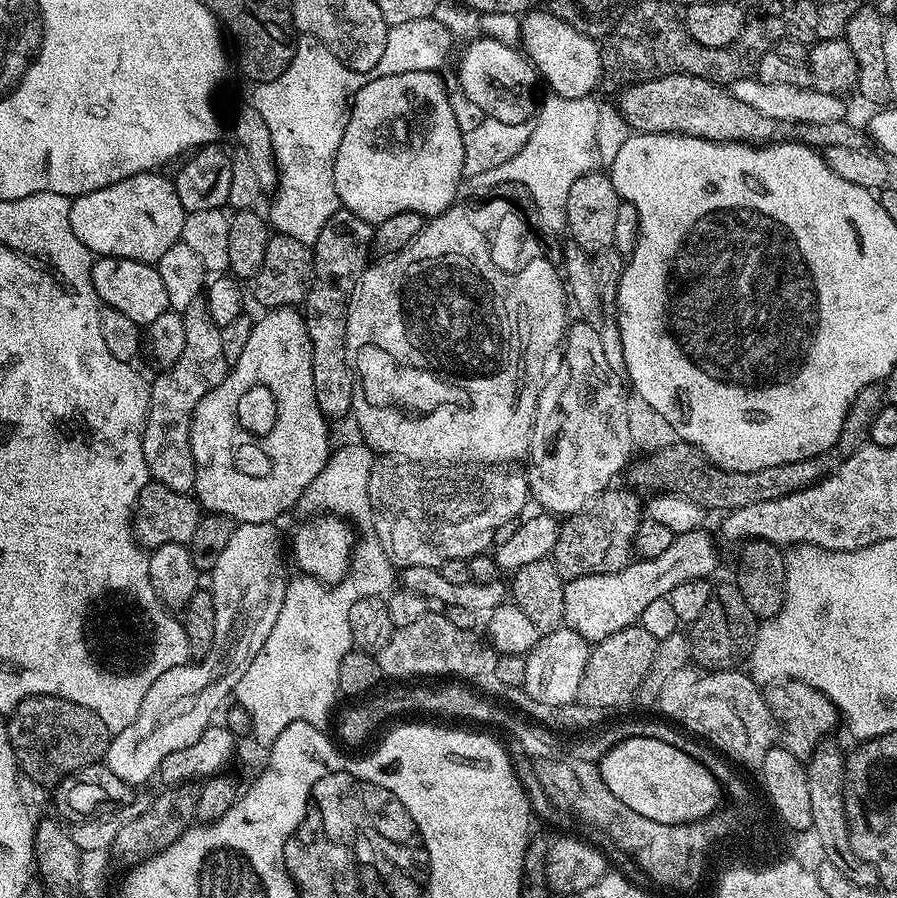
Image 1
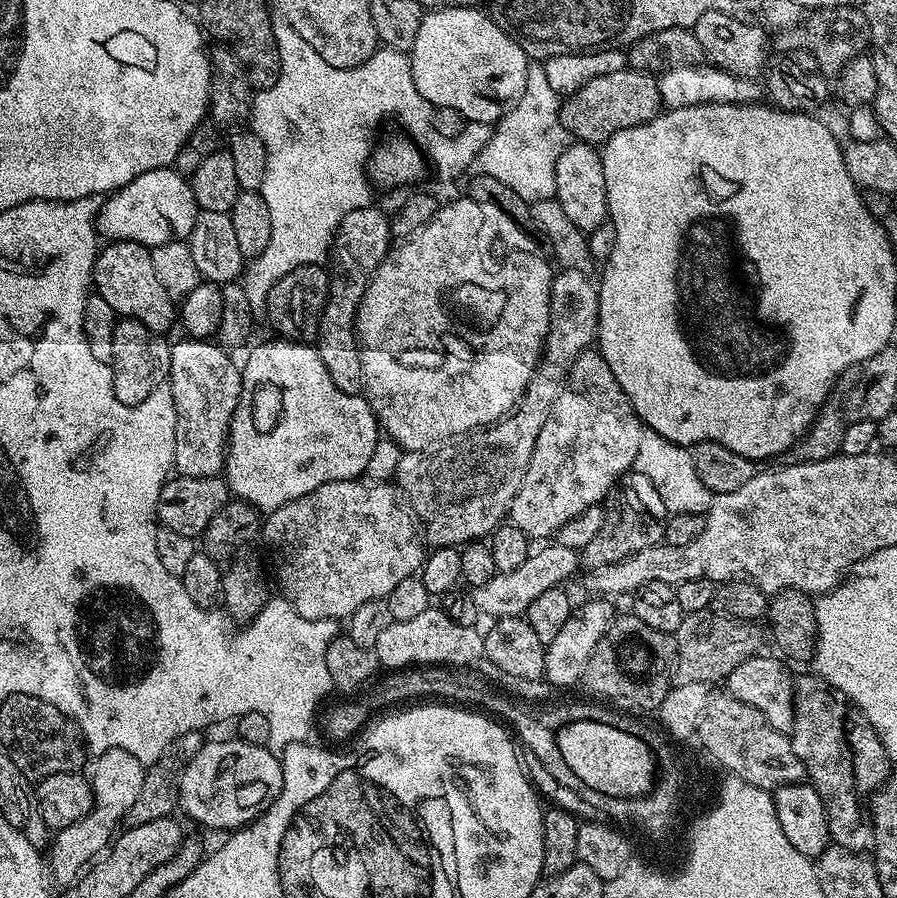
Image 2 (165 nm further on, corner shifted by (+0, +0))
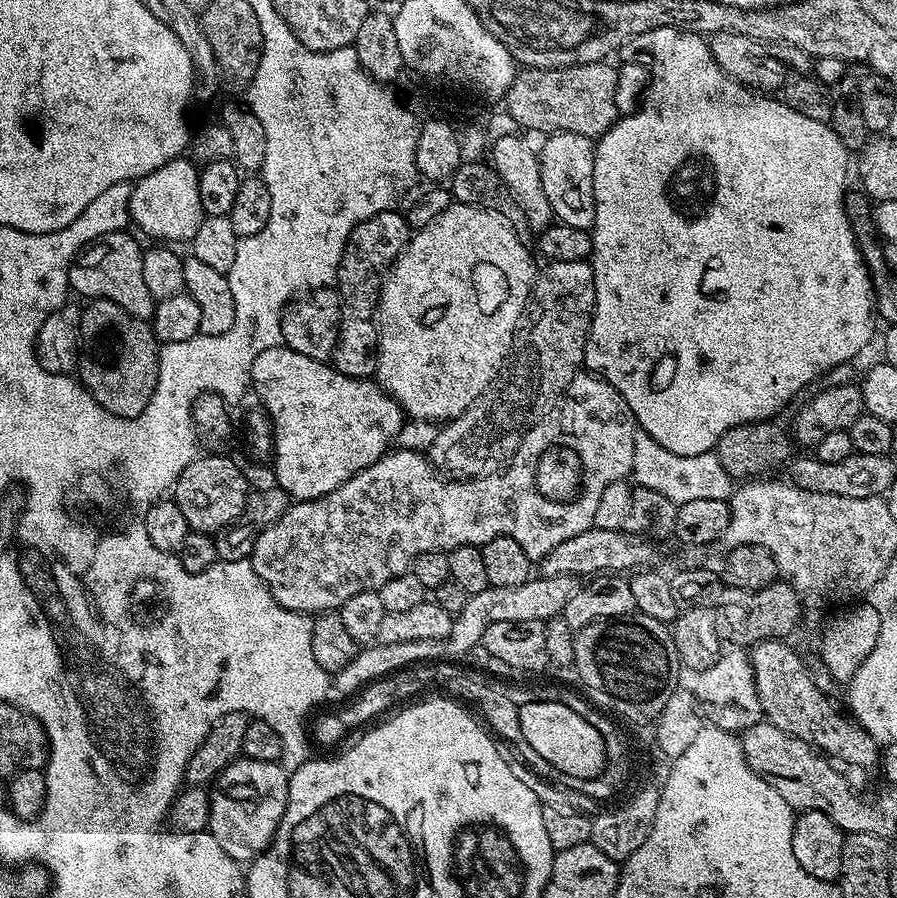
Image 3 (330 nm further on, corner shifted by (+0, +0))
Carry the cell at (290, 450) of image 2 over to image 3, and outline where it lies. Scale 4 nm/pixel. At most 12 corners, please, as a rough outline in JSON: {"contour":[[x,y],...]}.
{"contour":[[287,346],[254,358],[278,487],[338,490],[406,413]]}

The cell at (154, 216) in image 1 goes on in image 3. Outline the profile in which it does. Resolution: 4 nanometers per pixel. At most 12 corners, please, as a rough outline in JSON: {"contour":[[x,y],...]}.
{"contour":[[197,165],[135,181],[128,211],[156,242],[192,241],[205,217]]}

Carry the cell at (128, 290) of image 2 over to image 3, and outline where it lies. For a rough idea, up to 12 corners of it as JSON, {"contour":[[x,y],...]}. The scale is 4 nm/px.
{"contour":[[131,231],[93,240],[68,267],[68,287],[151,321],[145,249]]}

